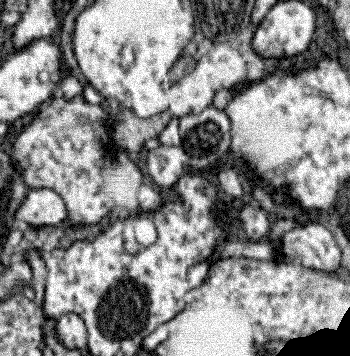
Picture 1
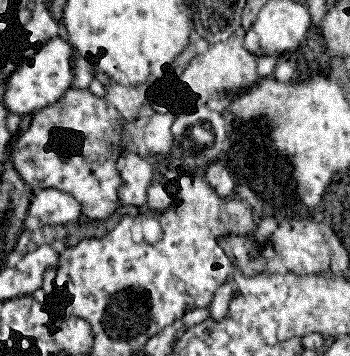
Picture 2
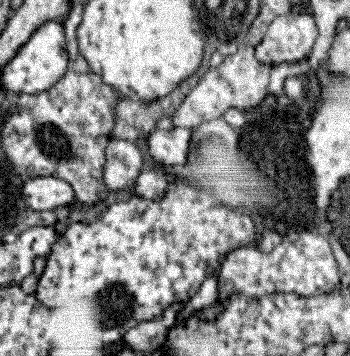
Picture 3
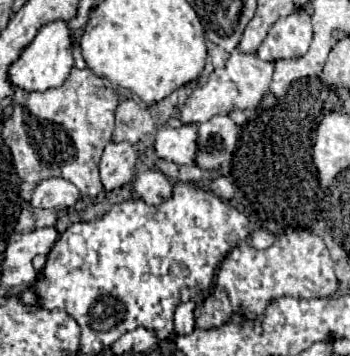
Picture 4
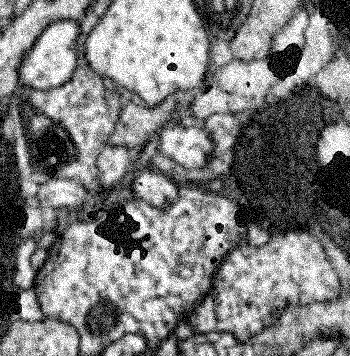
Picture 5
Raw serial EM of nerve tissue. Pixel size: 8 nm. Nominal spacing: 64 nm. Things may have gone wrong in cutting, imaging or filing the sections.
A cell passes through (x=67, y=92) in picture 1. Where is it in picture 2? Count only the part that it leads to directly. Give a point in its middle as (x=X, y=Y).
(x=84, y=78)

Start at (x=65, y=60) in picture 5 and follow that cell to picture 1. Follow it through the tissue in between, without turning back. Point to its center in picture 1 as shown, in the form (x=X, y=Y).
(x=18, y=85)

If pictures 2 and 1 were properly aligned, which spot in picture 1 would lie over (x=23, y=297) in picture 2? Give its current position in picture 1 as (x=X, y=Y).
(x=15, y=298)

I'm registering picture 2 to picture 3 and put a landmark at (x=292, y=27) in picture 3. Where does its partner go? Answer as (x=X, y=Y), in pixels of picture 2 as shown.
(x=281, y=12)

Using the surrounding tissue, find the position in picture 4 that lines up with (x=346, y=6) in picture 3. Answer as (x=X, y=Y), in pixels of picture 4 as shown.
(x=346, y=6)

